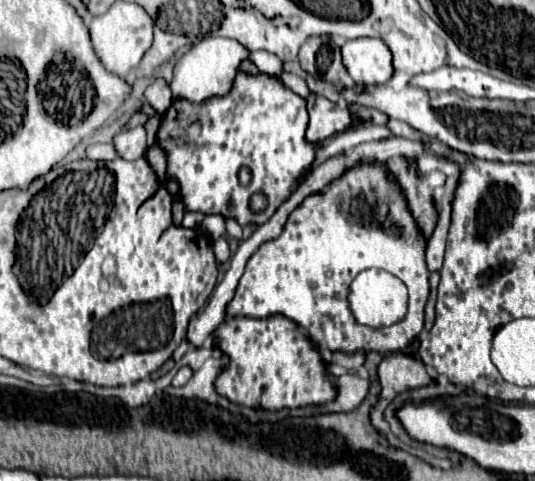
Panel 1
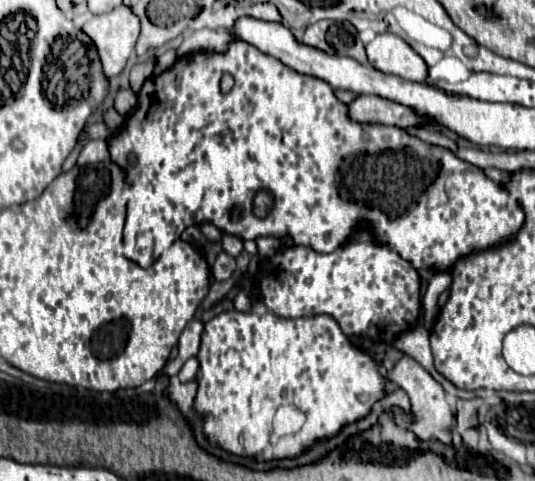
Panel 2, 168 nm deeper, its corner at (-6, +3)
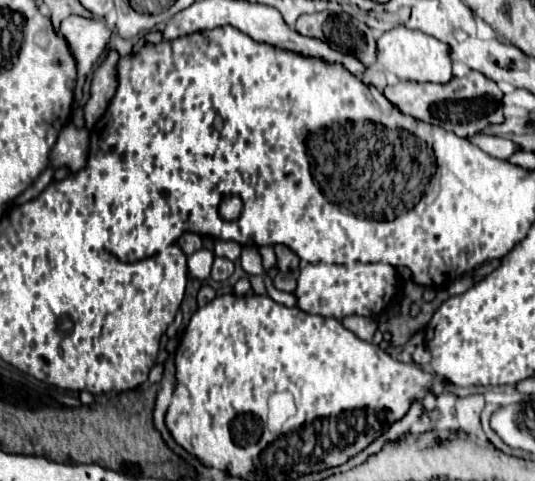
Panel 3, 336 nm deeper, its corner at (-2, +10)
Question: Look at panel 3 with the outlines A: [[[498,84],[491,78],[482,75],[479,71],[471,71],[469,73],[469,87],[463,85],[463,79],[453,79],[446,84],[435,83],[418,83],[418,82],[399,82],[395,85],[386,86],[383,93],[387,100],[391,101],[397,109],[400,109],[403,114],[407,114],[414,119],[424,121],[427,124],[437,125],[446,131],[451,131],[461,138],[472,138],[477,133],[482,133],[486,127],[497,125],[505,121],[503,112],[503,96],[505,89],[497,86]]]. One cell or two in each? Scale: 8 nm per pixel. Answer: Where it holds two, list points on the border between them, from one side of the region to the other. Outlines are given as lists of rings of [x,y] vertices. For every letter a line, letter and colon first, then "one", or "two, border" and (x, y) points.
A: one

